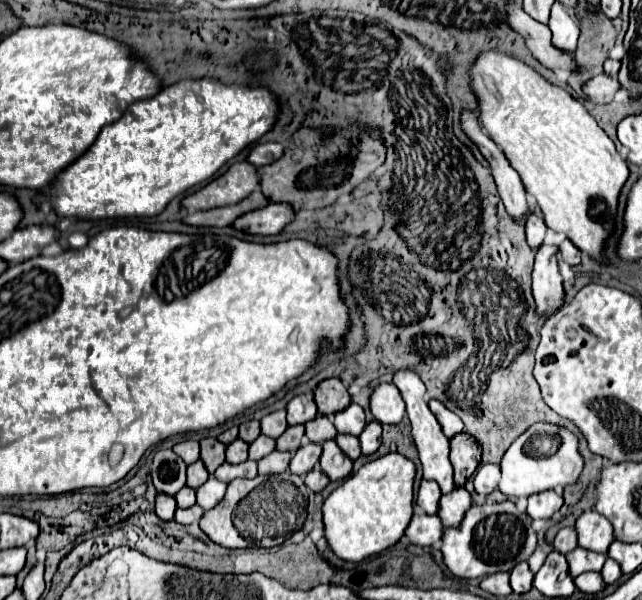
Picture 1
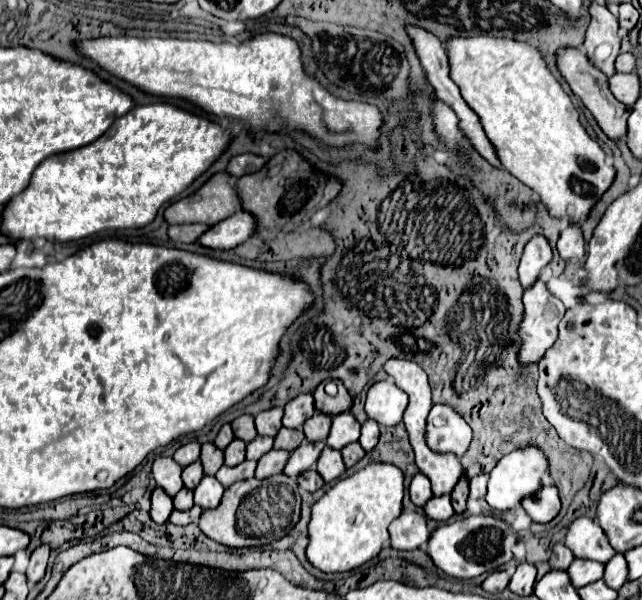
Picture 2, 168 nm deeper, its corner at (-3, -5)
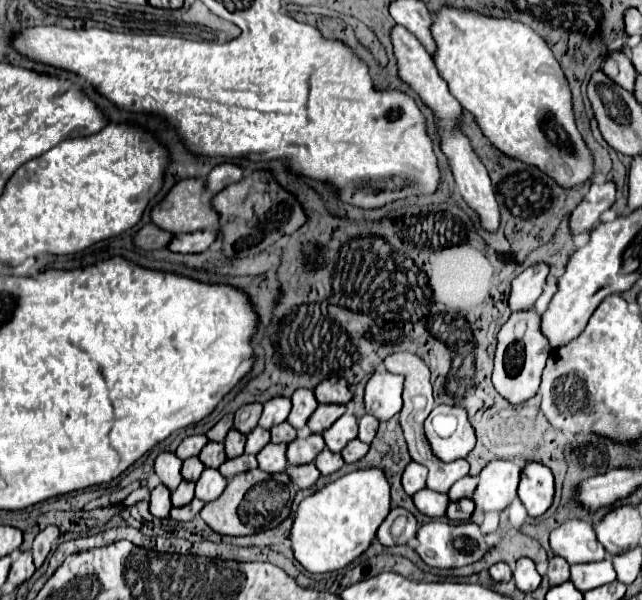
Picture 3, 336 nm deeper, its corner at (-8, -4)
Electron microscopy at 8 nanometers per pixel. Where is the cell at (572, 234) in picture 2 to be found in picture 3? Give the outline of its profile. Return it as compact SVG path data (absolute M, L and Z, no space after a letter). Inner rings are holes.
M605 180L601 184L591 184L585 198L571 214L573 234L589 232L595 226L595 220L599 220L599 216L603 214L603 210L609 210L613 206L615 192L617 192L617 186L613 180Z

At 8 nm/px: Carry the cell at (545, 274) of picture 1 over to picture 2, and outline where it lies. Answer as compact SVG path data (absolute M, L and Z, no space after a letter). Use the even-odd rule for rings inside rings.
M536 279L536 283L524 293L524 323L520 325L520 337L524 339L524 349L520 349L520 361L524 365L538 361L544 355L544 351L552 347L558 335L558 323L564 317L564 313L566 307L562 305L562 301L548 291L542 279Z

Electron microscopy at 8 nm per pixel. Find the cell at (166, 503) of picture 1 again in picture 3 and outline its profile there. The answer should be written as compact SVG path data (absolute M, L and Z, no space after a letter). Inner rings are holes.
M159 484L157 488L151 490L151 502L149 502L149 510L153 516L157 518L167 518L169 516L169 510L171 510L171 492Z

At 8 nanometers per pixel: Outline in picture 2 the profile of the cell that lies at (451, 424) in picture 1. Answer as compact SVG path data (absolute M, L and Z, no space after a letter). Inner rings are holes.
M434 405L428 415L428 445L438 453L456 453L462 457L470 445L472 429L448 405Z

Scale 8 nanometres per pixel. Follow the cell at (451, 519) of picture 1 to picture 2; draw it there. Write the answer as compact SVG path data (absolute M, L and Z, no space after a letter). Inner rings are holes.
M442 495L442 497L432 497L426 505L424 505L424 513L434 519L434 521L448 521L456 515L454 507L452 507L452 499L450 495Z

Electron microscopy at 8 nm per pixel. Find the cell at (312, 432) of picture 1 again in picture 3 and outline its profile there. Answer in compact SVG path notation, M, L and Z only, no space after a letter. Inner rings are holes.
M319 404L317 410L311 414L309 418L309 428L315 434L325 432L337 418L341 418L345 414L345 406L341 404Z

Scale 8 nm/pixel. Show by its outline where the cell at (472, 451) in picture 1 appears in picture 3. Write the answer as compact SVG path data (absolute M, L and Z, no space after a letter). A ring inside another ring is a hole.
M463 498L461 502L451 502L447 506L447 518L453 522L465 522L471 518L473 508L475 508L473 500L469 500L469 498Z

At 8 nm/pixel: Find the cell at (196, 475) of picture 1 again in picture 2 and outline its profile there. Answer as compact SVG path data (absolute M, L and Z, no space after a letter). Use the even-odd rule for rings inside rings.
M200 461L184 467L182 481L184 481L184 485L186 485L188 489L194 489L194 487L202 481L202 477L204 477L204 471L202 471L202 463L200 463Z

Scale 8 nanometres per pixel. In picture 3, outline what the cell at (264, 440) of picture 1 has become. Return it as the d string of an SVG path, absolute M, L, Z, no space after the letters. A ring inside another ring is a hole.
M255 426L245 442L245 454L257 454L265 444L269 444L269 430L263 430L261 426Z

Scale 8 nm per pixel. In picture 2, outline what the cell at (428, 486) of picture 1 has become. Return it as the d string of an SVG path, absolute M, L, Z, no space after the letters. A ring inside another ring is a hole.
M416 473L412 483L410 483L410 499L416 507L424 507L430 499L434 497L432 489L430 489L430 479L422 473Z

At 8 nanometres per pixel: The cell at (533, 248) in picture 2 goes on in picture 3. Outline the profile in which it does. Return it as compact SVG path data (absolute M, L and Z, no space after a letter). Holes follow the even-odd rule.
M535 264L523 270L511 284L511 294L509 294L509 308L511 312L521 312L521 310L531 310L535 300L541 296L545 278L549 274L547 264Z

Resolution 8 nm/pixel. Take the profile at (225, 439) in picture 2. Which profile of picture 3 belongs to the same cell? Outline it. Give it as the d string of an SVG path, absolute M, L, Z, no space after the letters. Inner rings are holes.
M225 414L209 432L207 432L207 438L213 440L213 442L223 442L225 440L225 434L233 428L233 414Z

